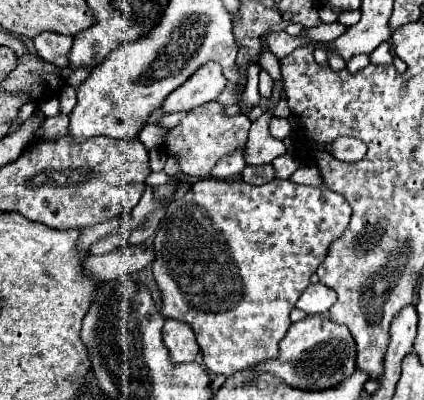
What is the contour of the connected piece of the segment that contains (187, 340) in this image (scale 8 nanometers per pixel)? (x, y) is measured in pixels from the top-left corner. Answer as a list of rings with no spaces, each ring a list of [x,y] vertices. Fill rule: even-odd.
[[[166,319],[164,345],[170,349],[170,357],[174,363],[194,361],[200,351],[198,343],[196,343],[196,335],[190,329],[190,325],[176,321],[176,319]]]

